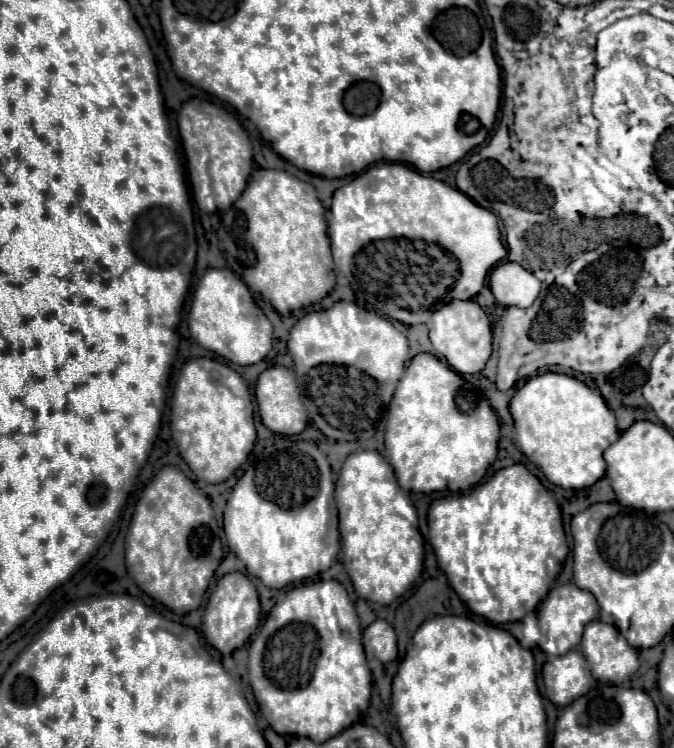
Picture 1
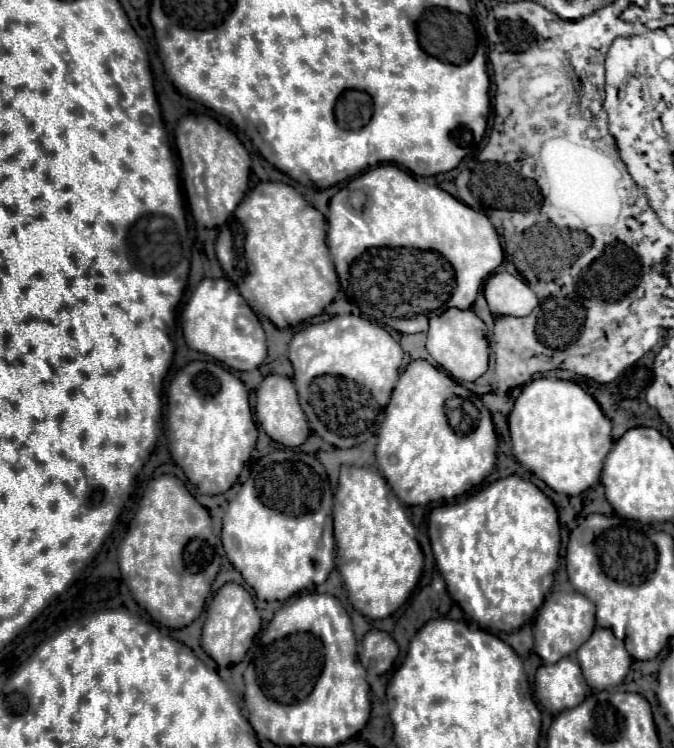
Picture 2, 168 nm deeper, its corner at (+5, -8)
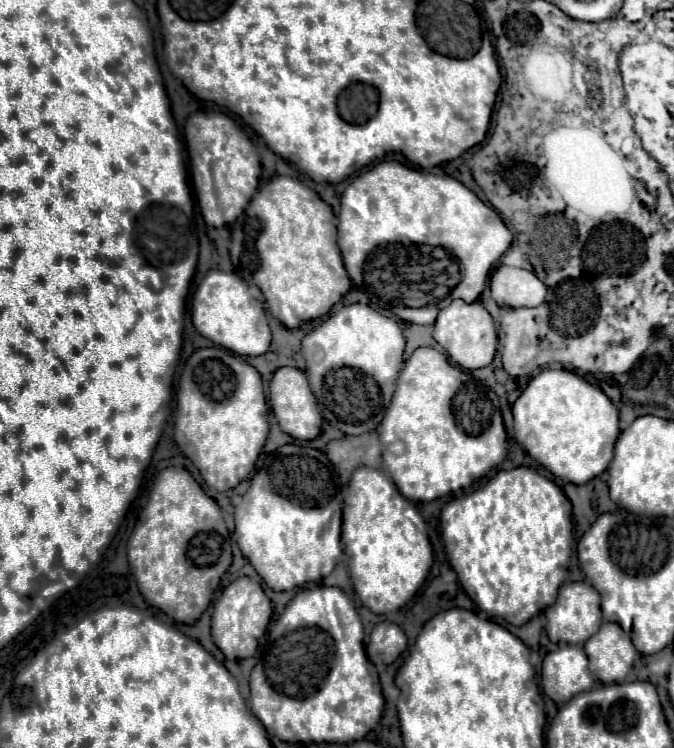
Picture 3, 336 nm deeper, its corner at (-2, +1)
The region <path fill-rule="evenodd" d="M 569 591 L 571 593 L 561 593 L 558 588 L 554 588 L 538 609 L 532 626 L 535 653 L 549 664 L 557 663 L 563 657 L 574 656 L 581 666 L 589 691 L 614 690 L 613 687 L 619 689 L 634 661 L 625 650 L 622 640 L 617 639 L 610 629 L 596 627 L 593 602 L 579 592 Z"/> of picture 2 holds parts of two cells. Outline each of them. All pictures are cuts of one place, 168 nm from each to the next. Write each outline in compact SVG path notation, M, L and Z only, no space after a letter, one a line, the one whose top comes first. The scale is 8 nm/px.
M558 588L545 597L545 602L534 617L532 634L534 636L535 653L545 663L557 663L557 660L567 656L575 656L579 647L589 640L596 628L596 608L589 598L581 593L569 590L571 593L561 593Z
M601 627L594 629L589 640L579 647L574 656L581 666L583 678L587 682L589 691L593 691L593 689L597 689L597 692L603 691L603 689L614 690L613 687L619 689L623 685L623 680L634 664L630 654L625 649L622 640L617 639L610 629Z

